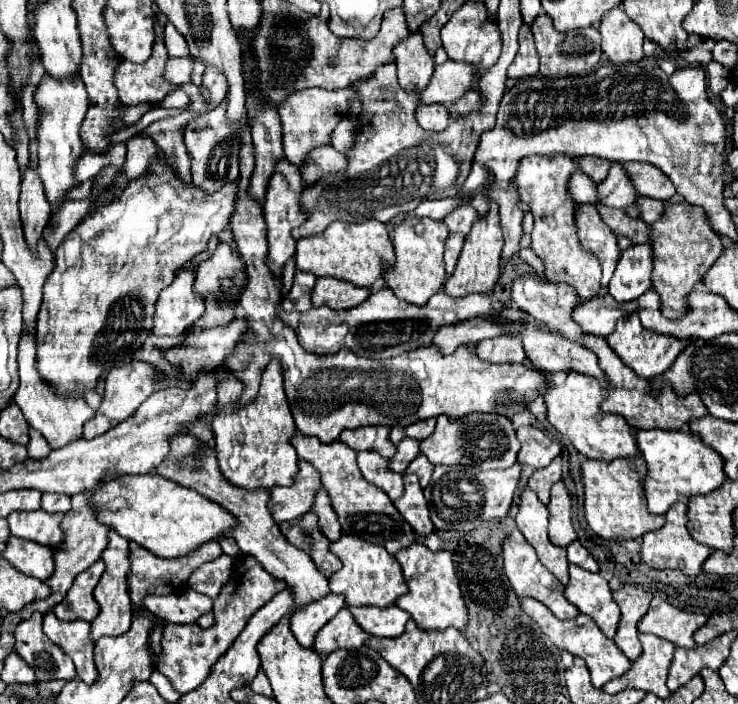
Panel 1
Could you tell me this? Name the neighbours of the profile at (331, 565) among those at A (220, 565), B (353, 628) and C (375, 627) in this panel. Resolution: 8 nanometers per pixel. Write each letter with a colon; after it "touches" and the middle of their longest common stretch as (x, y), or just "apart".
A: apart
B: apart
C: apart

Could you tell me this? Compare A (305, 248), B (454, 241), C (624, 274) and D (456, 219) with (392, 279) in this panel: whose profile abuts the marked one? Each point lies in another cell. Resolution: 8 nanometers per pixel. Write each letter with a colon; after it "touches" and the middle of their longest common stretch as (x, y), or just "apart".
A: touches (394, 256)
B: touches (443, 256)
C: apart
D: touches (446, 227)

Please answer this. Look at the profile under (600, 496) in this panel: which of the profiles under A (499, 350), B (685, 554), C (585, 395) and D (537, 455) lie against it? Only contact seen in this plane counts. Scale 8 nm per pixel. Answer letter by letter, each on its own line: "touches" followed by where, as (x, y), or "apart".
A: apart
B: touches (655, 529)
C: touches (613, 459)
D: apart

